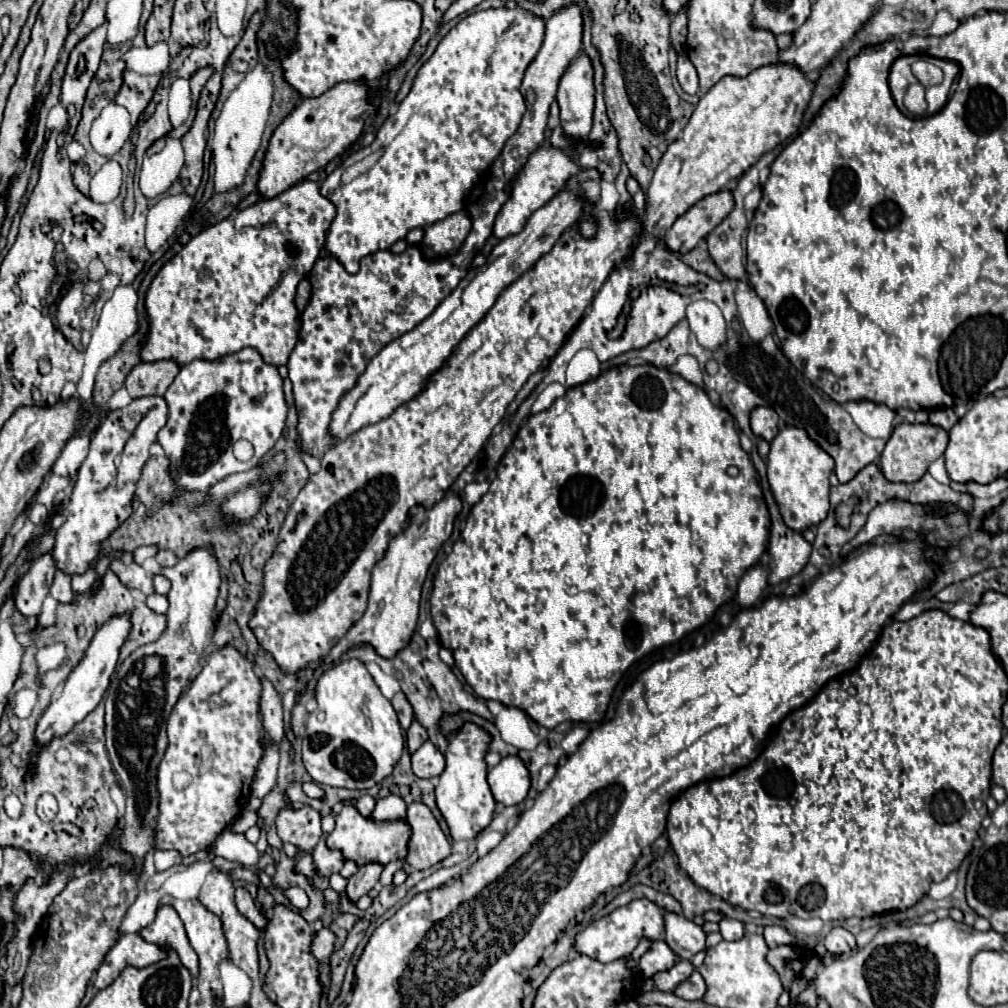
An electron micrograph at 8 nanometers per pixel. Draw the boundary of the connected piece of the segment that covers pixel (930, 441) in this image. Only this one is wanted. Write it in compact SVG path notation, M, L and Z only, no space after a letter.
M899 424L891 438L887 440L887 446L881 454L881 470L887 480L891 482L917 482L927 472L927 466L943 456L947 446L947 432L943 428L937 428L933 424Z

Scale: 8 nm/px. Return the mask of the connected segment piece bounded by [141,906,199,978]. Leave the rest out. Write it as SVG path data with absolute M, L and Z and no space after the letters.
M163 906L159 912L157 912L157 918L151 926L143 928L141 930L141 936L147 940L147 942L167 942L177 954L179 954L179 960L181 964L185 964L185 968L189 968L191 976L197 978L199 974L199 960L197 960L197 954L193 952L189 940L187 940L187 934L185 934L185 928L179 920L179 916L175 914L173 908L169 906Z

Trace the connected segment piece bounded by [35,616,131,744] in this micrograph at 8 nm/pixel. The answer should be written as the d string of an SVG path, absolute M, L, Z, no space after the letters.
M127 616L111 618L109 622L105 622L99 628L99 632L95 634L95 638L91 640L91 644L85 652L85 658L79 662L79 666L67 678L61 696L57 700L53 700L49 704L49 708L43 712L43 716L37 724L37 732L35 732L39 744L49 742L53 736L67 734L77 722L81 722L91 710L95 710L95 706L103 698L103 692L109 686L109 678L111 678L111 674L115 670L115 664L117 664L117 658L119 658L119 646L125 642L125 638L129 634L129 628L131 628L131 624L129 624Z

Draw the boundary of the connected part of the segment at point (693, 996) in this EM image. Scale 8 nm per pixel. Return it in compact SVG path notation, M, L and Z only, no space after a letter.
M695 970L689 980L685 980L683 984L679 984L675 988L675 994L679 998L683 998L683 1000L701 1000L701 996L705 996L705 980L703 980L703 976Z

